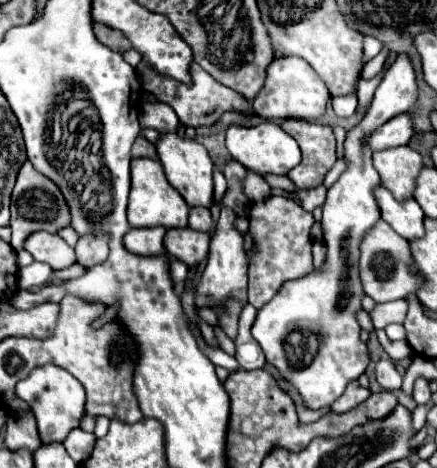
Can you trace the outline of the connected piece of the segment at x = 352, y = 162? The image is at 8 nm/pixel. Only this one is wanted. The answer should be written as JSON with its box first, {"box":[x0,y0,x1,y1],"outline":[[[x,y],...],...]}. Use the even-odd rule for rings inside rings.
{"box":[252,54,418,410],"outline":[[[400,54],[376,88],[372,104],[360,124],[346,134],[344,160],[348,164],[338,182],[328,190],[326,204],[322,206],[322,228],[328,248],[322,272],[312,272],[300,280],[284,282],[276,296],[258,310],[252,326],[252,336],[262,346],[266,362],[272,364],[284,380],[288,380],[288,384],[300,394],[302,404],[310,410],[332,406],[332,402],[344,394],[346,386],[364,374],[370,362],[368,348],[360,340],[360,326],[354,312],[360,308],[360,298],[364,294],[358,276],[358,246],[364,232],[380,220],[380,208],[372,194],[374,186],[380,184],[380,176],[372,166],[372,150],[362,146],[362,140],[368,132],[374,132],[390,118],[408,112],[416,98],[418,88],[414,68],[408,56]]]}

